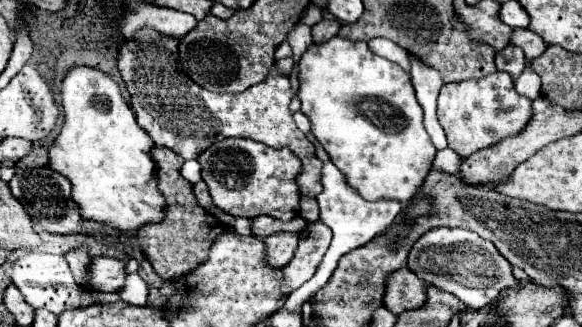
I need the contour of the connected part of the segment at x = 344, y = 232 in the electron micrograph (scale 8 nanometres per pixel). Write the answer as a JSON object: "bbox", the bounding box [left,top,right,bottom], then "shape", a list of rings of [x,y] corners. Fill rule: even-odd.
{"bbox":[283,165,401,311],"shape":[[[333,165],[333,193],[321,193],[317,197],[317,201],[319,201],[319,209],[321,209],[319,217],[333,231],[333,241],[331,241],[331,247],[327,249],[321,265],[317,267],[317,273],[305,285],[301,285],[297,291],[293,291],[285,299],[283,307],[289,309],[289,311],[301,309],[303,303],[307,303],[311,299],[311,295],[315,291],[319,291],[327,283],[327,279],[331,277],[331,273],[337,267],[337,261],[345,253],[367,245],[375,235],[381,235],[395,221],[395,217],[401,213],[401,203],[399,201],[385,201],[385,199],[381,199],[381,201],[367,201],[367,199],[363,199],[357,191],[353,191],[353,187],[347,185],[345,175],[335,165]]]}

